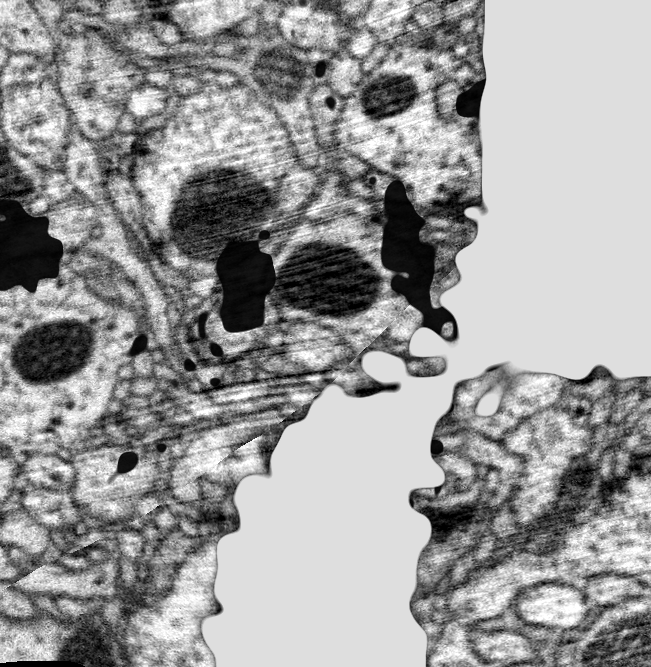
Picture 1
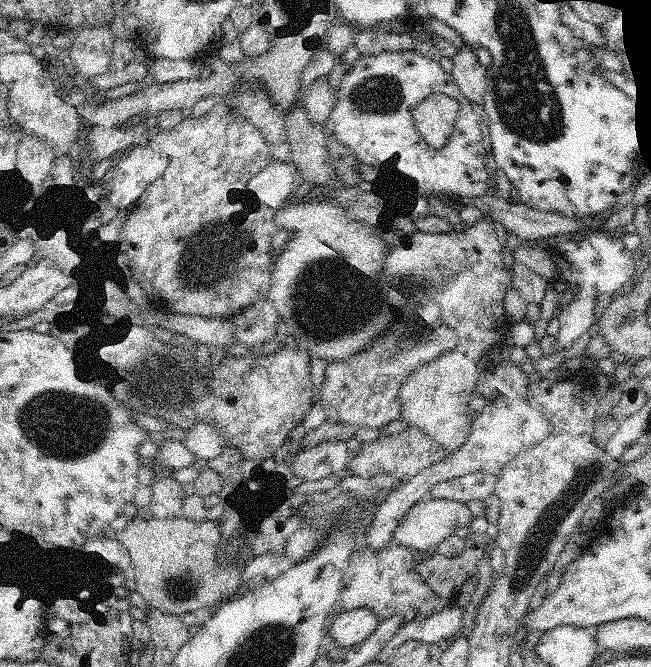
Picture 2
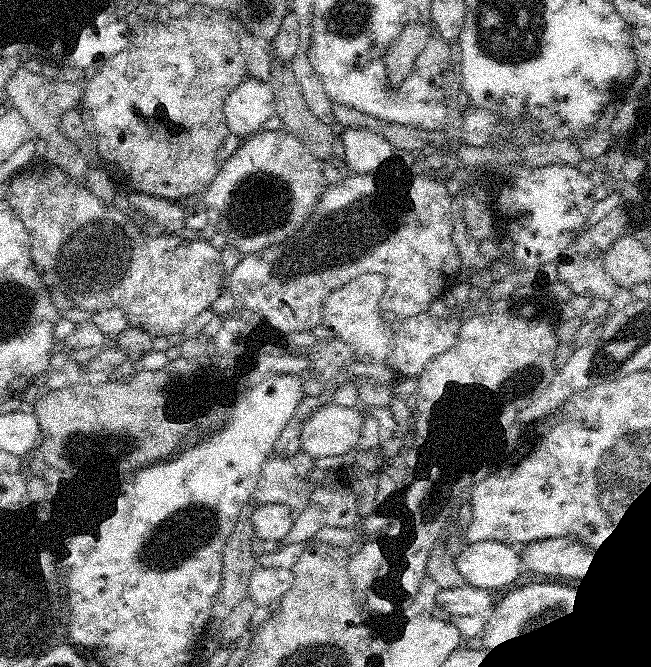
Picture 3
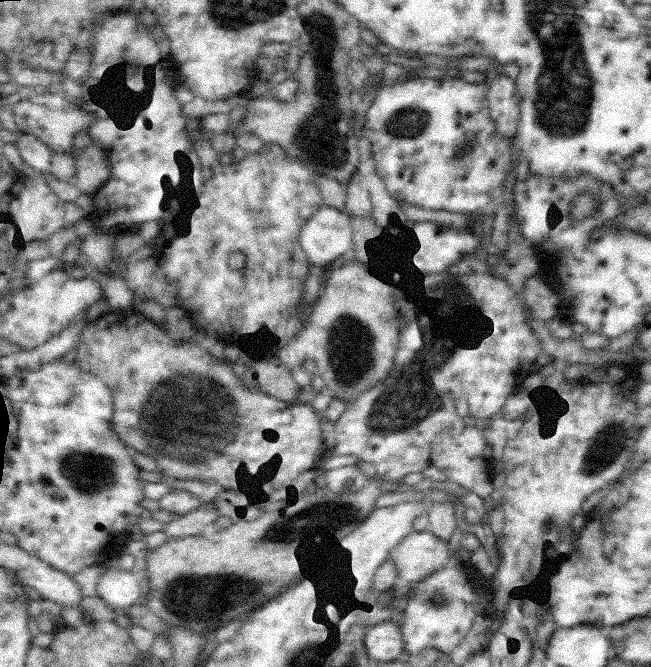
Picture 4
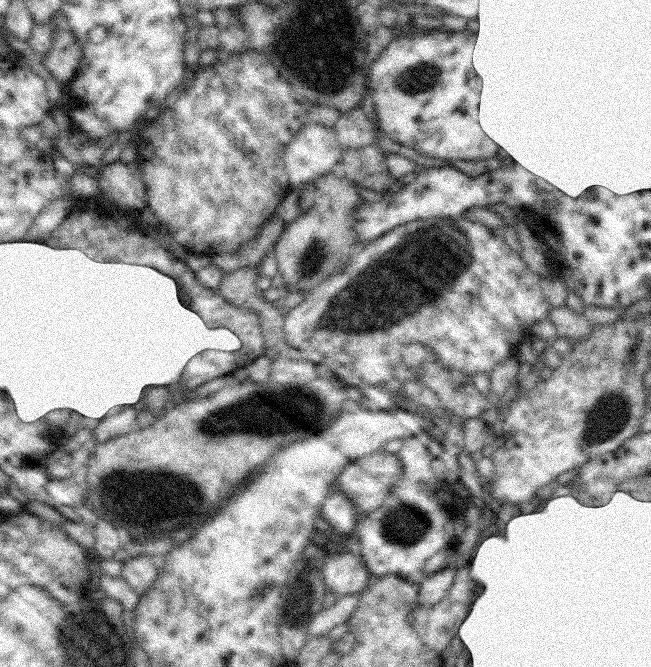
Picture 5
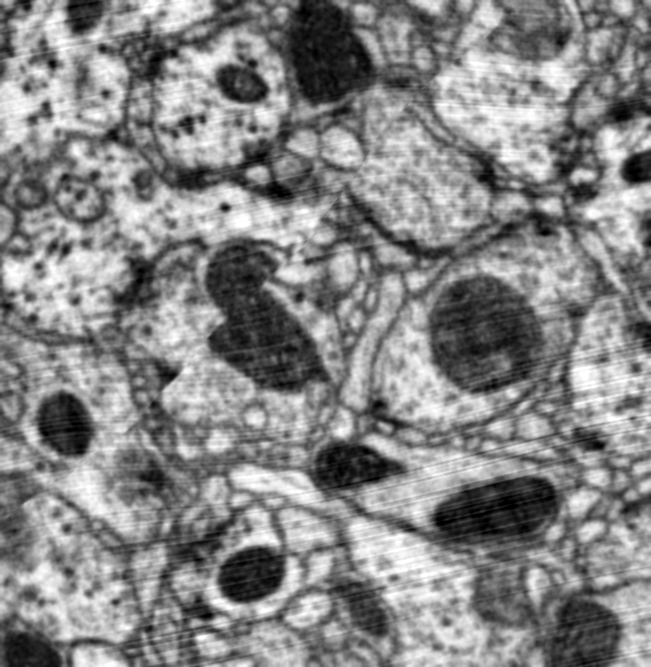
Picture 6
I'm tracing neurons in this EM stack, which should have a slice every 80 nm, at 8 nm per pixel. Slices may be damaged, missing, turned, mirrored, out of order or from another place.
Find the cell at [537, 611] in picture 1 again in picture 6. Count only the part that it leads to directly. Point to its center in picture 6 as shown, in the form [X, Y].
[93, 665]

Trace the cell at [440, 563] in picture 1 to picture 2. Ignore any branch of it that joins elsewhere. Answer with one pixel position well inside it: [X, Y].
[385, 577]

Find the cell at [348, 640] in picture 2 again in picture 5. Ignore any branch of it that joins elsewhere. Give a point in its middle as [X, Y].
[345, 574]

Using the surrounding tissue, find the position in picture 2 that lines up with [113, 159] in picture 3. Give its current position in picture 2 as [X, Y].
[151, 287]

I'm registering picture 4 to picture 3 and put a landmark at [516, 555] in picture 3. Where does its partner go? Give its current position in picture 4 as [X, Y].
[601, 641]

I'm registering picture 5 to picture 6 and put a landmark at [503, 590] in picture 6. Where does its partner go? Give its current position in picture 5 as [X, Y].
[169, 588]

